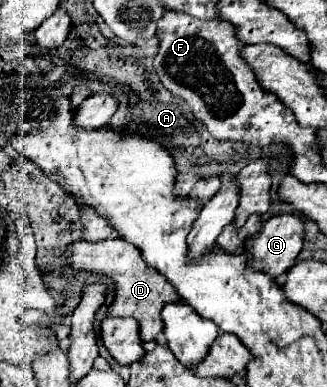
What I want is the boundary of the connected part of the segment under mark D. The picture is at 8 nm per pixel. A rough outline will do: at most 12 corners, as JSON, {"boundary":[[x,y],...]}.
{"boundary":[[125,239],[77,241],[73,275],[115,281],[107,315],[137,319],[141,341],[163,329],[175,287]]}

